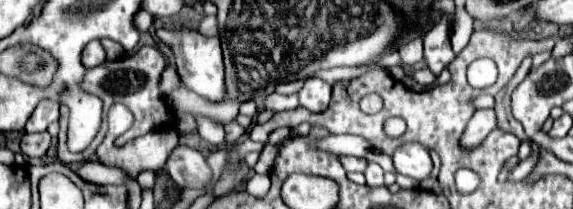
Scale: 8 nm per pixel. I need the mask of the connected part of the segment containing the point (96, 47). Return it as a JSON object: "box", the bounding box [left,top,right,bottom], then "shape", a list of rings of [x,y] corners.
{"box":[81,41,105,69],"shape":[[[91,41],[91,43],[83,49],[83,57],[81,57],[81,61],[83,61],[83,65],[85,65],[87,69],[105,63],[105,51],[103,51],[101,43],[99,43],[99,41]]]}

